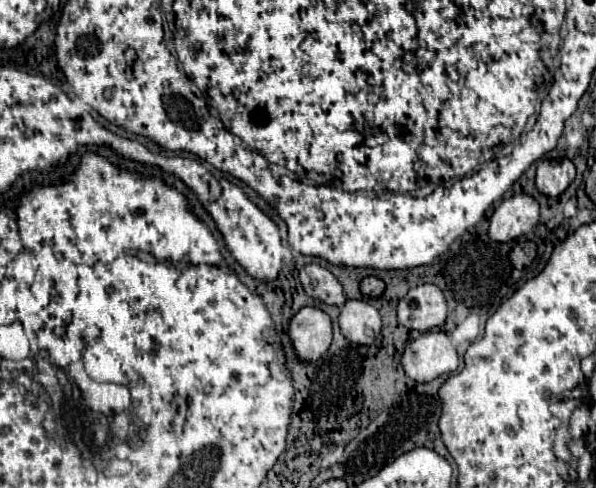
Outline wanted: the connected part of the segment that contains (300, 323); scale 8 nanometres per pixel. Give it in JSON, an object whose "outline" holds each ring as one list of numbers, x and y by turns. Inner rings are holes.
{"outline":[[313,306,301,308,291,318,289,338,301,362,315,362,331,346,331,318]]}

